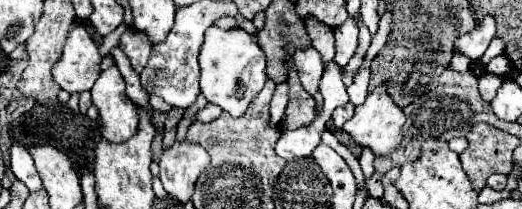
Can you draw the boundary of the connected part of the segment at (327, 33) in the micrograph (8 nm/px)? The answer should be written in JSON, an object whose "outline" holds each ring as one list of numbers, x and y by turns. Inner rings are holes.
{"outline":[[311,18,305,20,305,26,307,26,307,34,311,36,313,48,321,54,321,60,323,62,331,62,333,60,333,54,335,54,333,30,329,26,317,22,317,20,311,20]]}

